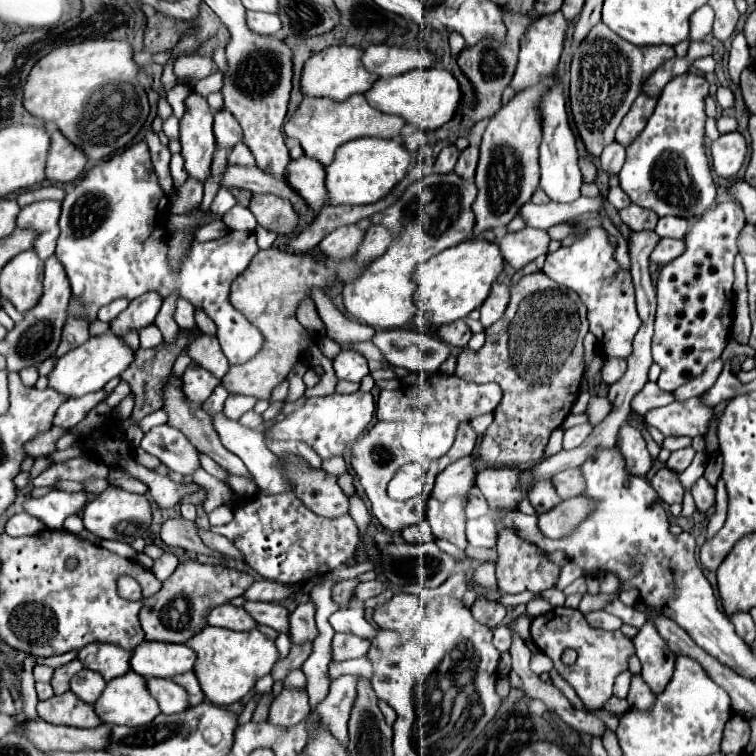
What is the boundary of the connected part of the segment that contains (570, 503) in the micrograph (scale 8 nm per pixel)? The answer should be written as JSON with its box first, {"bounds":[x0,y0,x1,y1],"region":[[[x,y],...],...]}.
{"bounds":[537,496,587,538],"region":[[[577,496],[571,500],[563,500],[549,512],[539,514],[537,526],[541,534],[547,538],[561,538],[563,534],[569,534],[571,526],[575,526],[575,522],[581,522],[585,516],[587,516],[587,500],[583,496]]]}

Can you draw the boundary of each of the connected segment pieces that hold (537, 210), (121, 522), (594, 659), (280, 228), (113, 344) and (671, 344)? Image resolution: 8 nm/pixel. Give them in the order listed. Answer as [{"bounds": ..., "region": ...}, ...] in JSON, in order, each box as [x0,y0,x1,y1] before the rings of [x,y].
[{"bounds":[521,192,605,228],"region":[[[601,192],[601,196],[597,198],[585,198],[581,196],[579,200],[563,206],[563,204],[555,204],[555,202],[549,202],[549,204],[543,204],[543,206],[537,206],[533,202],[527,202],[523,208],[521,208],[521,216],[525,218],[527,226],[531,228],[549,228],[549,226],[555,226],[555,224],[561,224],[561,222],[567,222],[583,212],[595,212],[601,208],[601,204],[605,202],[605,194]]]},{"bounds":[83,486,151,542],"region":[[[109,486],[103,494],[93,498],[85,510],[83,510],[83,524],[85,530],[95,534],[101,540],[121,540],[121,542],[133,542],[135,538],[145,538],[151,530],[151,506],[147,502],[147,496],[131,494],[121,488]]]},{"bounds":[531,608,633,710],"region":[[[553,608],[543,616],[537,616],[531,622],[531,638],[537,644],[539,650],[543,650],[551,660],[561,660],[561,654],[567,648],[573,648],[577,652],[577,662],[571,666],[565,664],[555,664],[557,672],[573,686],[581,702],[585,704],[587,710],[597,710],[603,708],[603,704],[611,698],[613,694],[613,680],[615,676],[627,668],[627,658],[633,654],[633,642],[631,638],[623,636],[621,630],[607,632],[599,630],[587,624],[585,616],[579,610],[573,608]]]},{"bounds":[249,194,299,234],"region":[[[253,194],[249,210],[257,218],[259,226],[273,230],[277,234],[293,232],[299,224],[299,216],[293,210],[293,204],[275,194]]]},{"bounds":[47,332,133,398],"region":[[[109,332],[103,336],[93,336],[83,346],[69,350],[63,358],[55,362],[55,368],[47,378],[47,386],[65,398],[81,398],[89,392],[101,390],[111,378],[119,376],[131,364],[131,358],[133,350],[125,344],[125,340],[115,338]]]},{"bounds":[653,202,745,392],"region":[[[725,202],[717,204],[715,210],[709,210],[697,218],[683,242],[685,252],[661,268],[657,280],[657,318],[655,318],[655,336],[653,336],[653,362],[661,366],[661,376],[657,380],[659,388],[665,392],[675,392],[679,386],[701,376],[707,364],[721,358],[733,330],[735,318],[735,294],[733,294],[733,260],[737,256],[737,236],[745,226],[745,216],[739,204]]]}]

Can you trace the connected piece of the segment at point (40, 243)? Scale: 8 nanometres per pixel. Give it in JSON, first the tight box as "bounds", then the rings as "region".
{"bounds":[17,200,61,261],"region":[[[41,200],[21,208],[17,216],[19,228],[33,229],[39,234],[34,249],[43,261],[55,254],[55,242],[59,238],[59,214],[61,202]]]}

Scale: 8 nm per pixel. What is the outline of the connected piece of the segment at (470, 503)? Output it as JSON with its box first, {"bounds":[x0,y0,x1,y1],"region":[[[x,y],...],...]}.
{"bounds":[465,486,489,518],"region":[[[473,486],[469,492],[467,492],[467,506],[465,506],[465,514],[467,518],[479,518],[483,514],[489,512],[489,506],[483,498],[483,494],[479,492],[477,486]]]}

